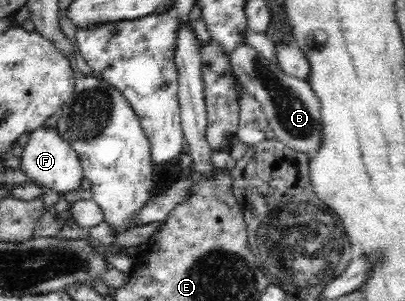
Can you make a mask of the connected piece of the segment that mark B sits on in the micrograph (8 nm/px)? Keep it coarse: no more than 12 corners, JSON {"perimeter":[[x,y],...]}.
{"perimeter":[[238,44],[229,61],[274,138],[312,156],[320,102],[307,81]]}

